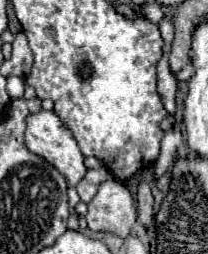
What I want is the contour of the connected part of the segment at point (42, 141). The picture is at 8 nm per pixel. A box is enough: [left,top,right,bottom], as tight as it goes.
[25,109,87,187]

